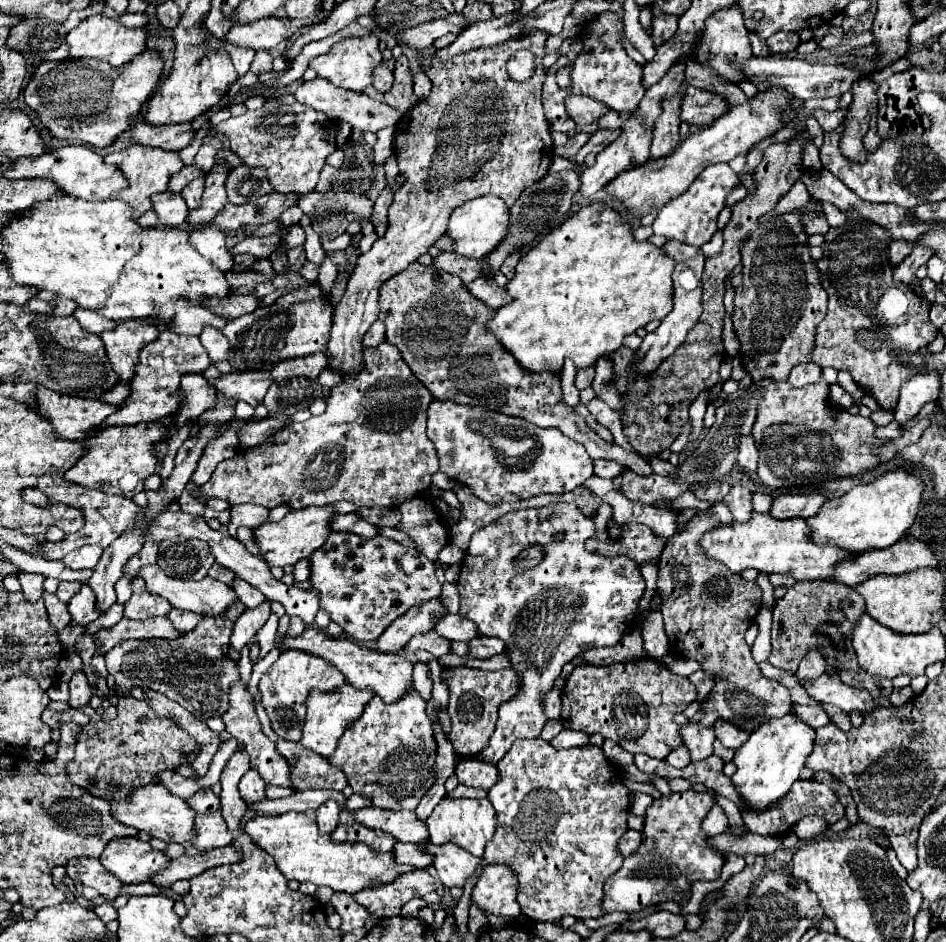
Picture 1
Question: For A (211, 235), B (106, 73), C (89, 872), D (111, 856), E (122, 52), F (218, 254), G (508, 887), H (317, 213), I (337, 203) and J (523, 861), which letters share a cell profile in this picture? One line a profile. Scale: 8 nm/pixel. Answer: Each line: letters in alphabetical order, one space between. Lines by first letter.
A F
B
C
D
E
G
H I
J

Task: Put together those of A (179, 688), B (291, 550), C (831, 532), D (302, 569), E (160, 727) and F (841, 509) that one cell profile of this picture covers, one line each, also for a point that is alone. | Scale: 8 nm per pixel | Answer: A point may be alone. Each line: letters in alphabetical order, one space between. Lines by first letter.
A
B
C F
D
E

